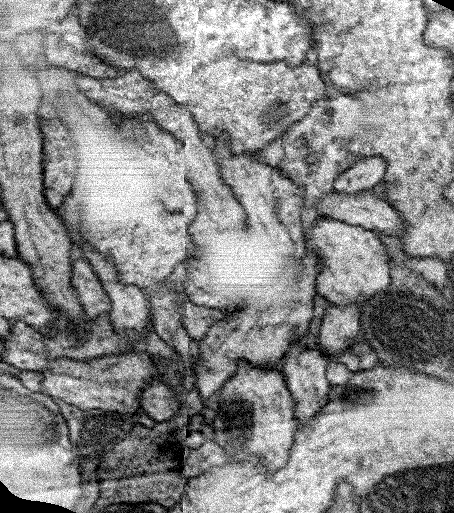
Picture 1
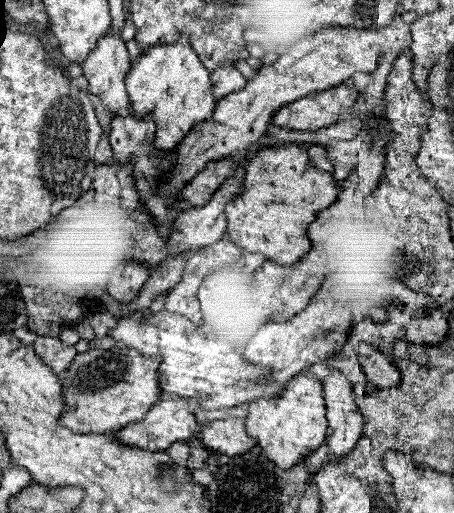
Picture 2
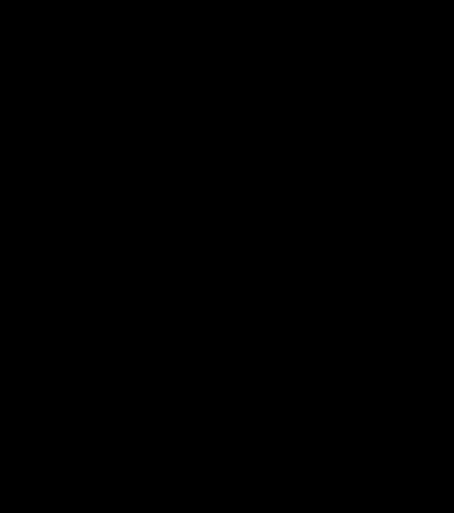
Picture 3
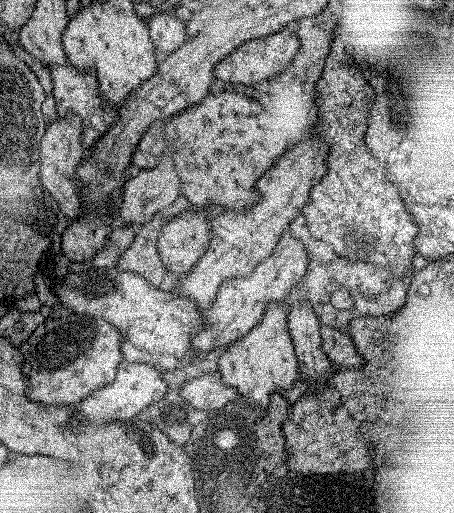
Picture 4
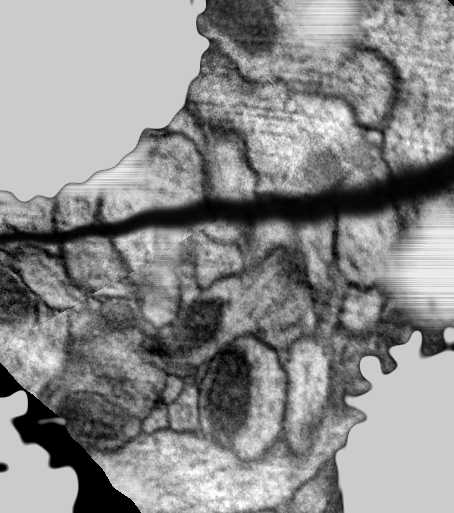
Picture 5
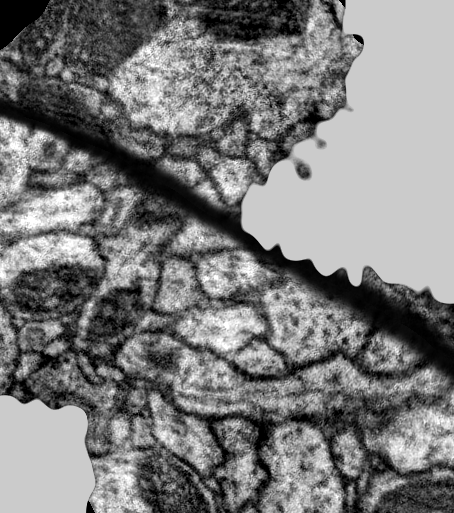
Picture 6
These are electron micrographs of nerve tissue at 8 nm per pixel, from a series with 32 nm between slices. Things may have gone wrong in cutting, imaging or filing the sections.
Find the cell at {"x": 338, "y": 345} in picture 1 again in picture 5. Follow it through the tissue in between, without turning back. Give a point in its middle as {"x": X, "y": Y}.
{"x": 361, "y": 311}

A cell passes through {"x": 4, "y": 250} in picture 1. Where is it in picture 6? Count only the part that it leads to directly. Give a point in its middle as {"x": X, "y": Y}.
{"x": 349, "y": 453}

